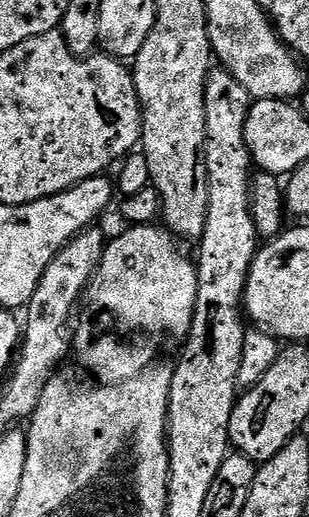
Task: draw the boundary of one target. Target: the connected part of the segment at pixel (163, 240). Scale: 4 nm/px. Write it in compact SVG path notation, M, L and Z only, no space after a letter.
M130 226L119 233L119 241L110 238L106 242L101 264L97 266L101 279L125 279L125 283L129 283L133 295L129 295L125 307L137 307L137 323L169 327L164 336L169 341L183 341L189 336L198 296L196 262L190 256L188 259L180 246L182 244L164 226Z

